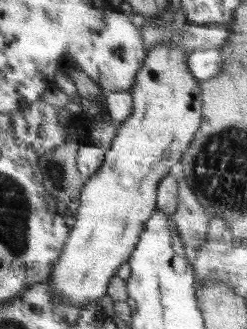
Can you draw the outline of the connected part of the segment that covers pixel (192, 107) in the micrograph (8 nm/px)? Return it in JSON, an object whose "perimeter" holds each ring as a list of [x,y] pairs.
{"perimeter":[[[159,43],[149,50],[146,62],[138,71],[134,86],[131,88],[134,110],[117,125],[112,145],[106,151],[105,163],[94,176],[87,178],[85,187],[78,197],[80,205],[75,217],[77,221],[70,228],[66,245],[51,269],[47,280],[52,288],[51,298],[61,306],[86,308],[89,300],[105,296],[111,279],[121,264],[127,262],[141,239],[143,228],[150,216],[157,210],[159,183],[162,182],[174,166],[182,161],[182,156],[190,148],[189,144],[197,138],[201,122],[202,94],[199,94],[199,81],[188,68],[189,53],[183,47],[173,43]]]}

